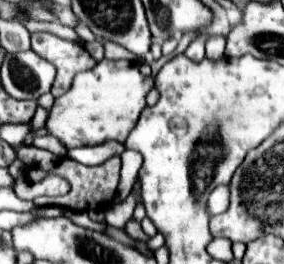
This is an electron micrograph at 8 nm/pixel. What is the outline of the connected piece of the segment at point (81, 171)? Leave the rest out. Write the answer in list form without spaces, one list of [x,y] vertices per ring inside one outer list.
[[[114,156],[100,166],[84,166],[74,160],[60,160],[50,172],[44,172],[42,168],[30,168],[28,180],[40,182],[48,174],[56,174],[56,176],[62,176],[64,180],[68,180],[70,192],[66,196],[58,196],[58,198],[40,196],[34,200],[38,206],[60,206],[60,208],[70,208],[70,210],[96,210],[98,206],[108,208],[116,196],[116,188],[118,188],[118,180],[120,180],[120,158]]]

